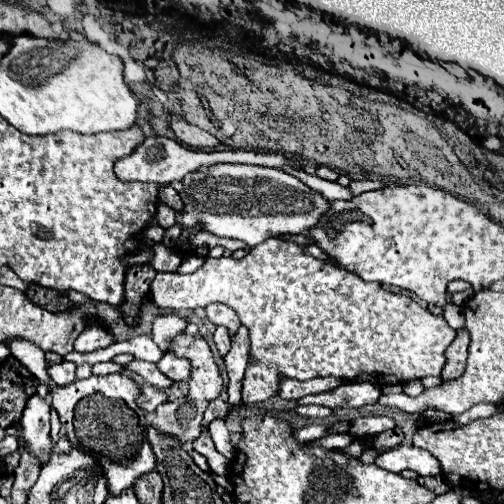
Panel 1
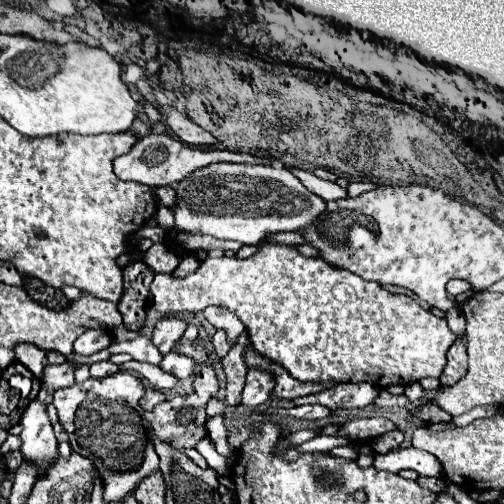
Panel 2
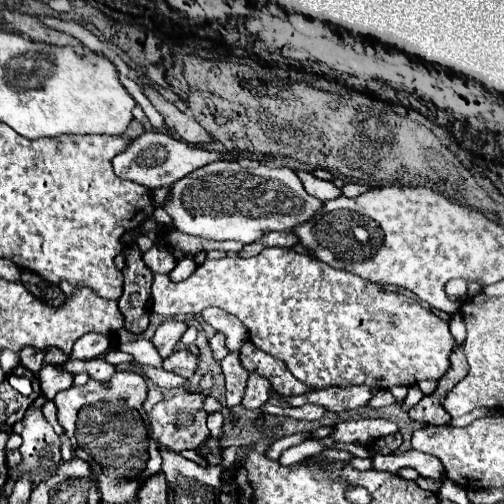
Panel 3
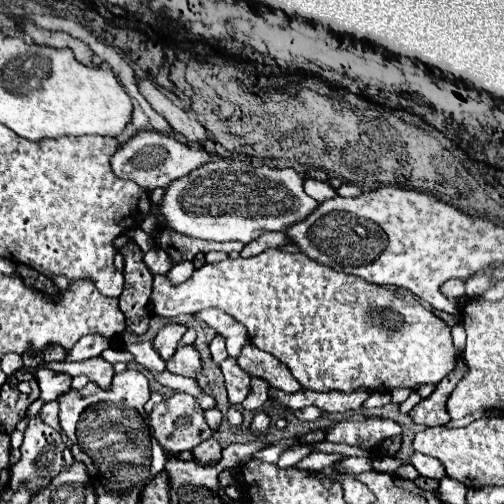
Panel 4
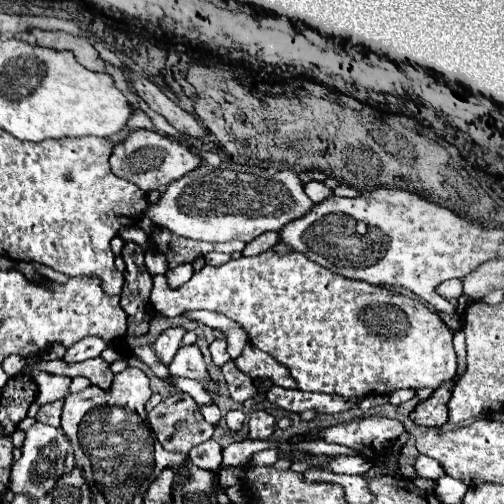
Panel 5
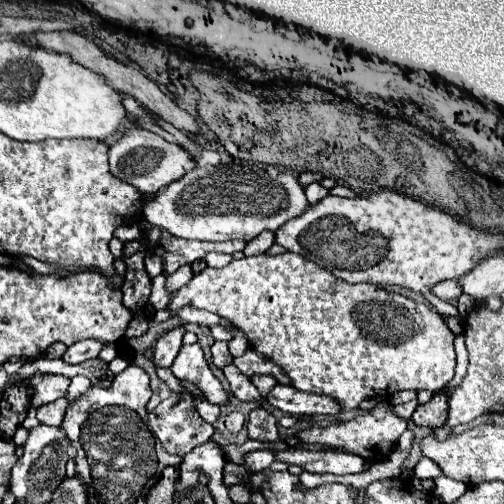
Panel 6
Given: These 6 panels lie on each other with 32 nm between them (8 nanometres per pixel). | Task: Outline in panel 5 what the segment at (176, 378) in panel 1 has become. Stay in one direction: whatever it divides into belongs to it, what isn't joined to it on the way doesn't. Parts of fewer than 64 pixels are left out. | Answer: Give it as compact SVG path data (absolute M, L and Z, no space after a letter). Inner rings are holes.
M196 344L192 346L180 346L176 352L176 358L168 364L168 370L174 376L184 376L184 378L194 378L200 382L208 382L208 372L206 372L206 362L202 358L202 352Z

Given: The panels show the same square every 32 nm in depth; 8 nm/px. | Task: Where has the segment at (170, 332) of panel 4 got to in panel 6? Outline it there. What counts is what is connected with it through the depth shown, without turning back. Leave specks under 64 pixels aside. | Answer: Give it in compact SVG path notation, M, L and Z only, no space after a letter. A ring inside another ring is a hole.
M172 328L166 334L162 334L156 344L154 344L154 364L156 366L172 366L172 360L176 358L180 346L182 346L182 336L184 336L184 328Z

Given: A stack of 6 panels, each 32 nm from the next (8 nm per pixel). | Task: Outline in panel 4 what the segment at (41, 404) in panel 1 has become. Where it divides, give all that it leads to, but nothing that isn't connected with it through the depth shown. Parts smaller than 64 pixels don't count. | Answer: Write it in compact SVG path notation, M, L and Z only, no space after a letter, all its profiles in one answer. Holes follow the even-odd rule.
M40 414L36 416L28 416L28 426L24 430L24 444L20 446L22 458L20 462L16 462L10 468L10 488L16 490L24 480L28 480L28 484L32 484L32 492L36 492L36 488L44 488L44 484L50 484L50 480L60 472L60 468L64 468L64 458L62 458L62 450L64 450L64 442L60 440L60 432L56 432L52 426L48 426Z

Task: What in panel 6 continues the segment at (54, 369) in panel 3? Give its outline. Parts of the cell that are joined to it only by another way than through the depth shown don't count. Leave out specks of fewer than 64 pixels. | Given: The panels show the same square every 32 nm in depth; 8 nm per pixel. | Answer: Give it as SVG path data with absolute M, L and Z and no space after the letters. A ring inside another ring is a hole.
M34 374L30 378L30 384L34 388L32 394L32 406L40 408L48 402L54 402L56 398L62 398L68 394L70 378L66 376L54 376L54 374Z

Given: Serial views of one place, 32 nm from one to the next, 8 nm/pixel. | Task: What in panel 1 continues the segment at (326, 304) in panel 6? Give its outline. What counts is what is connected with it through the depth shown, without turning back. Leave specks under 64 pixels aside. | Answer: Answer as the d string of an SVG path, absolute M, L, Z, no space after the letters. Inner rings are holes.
M268 238L252 247L240 260L226 256L206 258L204 266L192 274L158 272L150 286L150 294L158 308L166 310L202 308L202 302L210 302L210 298L212 302L222 302L236 310L240 322L250 330L252 342L242 380L244 404L258 404L276 396L282 378L310 380L318 376L336 376L342 380L366 380L376 386L386 386L404 384L410 378L440 376L446 362L444 350L456 338L456 332L442 316L434 316L410 296L392 294L376 282L364 282L354 272L312 258L302 246L282 238Z

